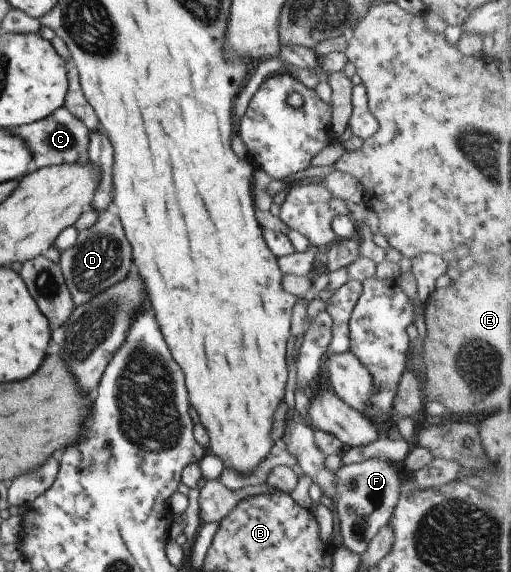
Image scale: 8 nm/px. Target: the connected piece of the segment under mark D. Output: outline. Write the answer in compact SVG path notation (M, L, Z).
M112 203L107 205L105 211L99 213L97 221L89 229L78 232L75 244L60 252L58 261L74 307L121 283L129 273L131 263L131 247Z

